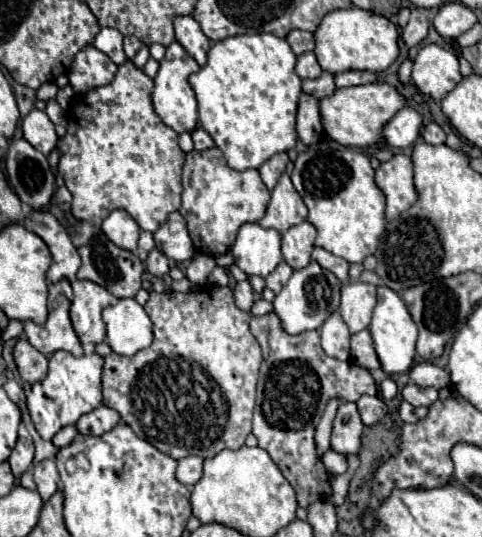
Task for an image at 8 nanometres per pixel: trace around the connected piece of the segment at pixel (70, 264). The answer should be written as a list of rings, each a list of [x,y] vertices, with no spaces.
[[[33,211],[29,217],[29,223],[31,223],[31,231],[47,243],[53,255],[53,263],[47,271],[47,279],[51,283],[57,283],[61,279],[69,279],[73,283],[75,273],[81,265],[81,259],[65,227],[49,211]]]

